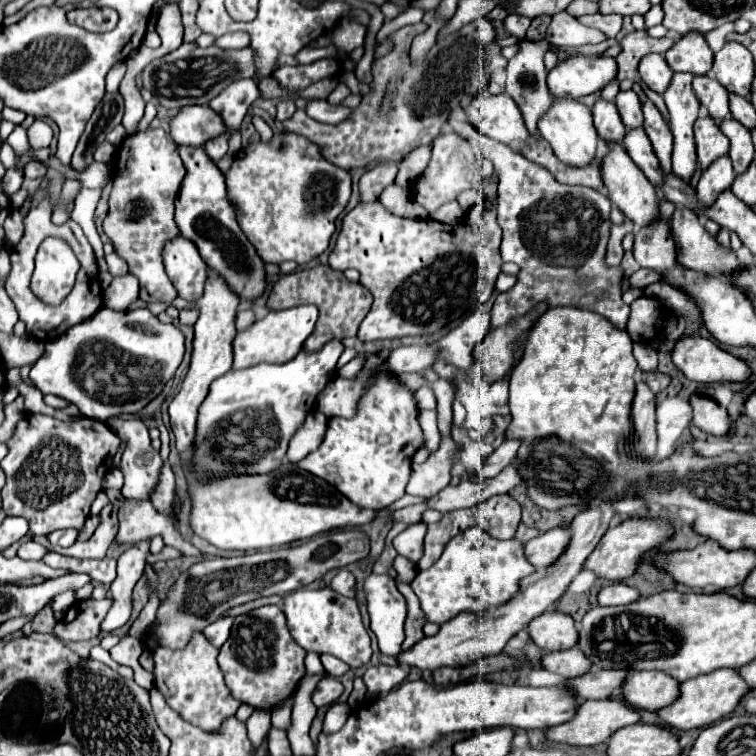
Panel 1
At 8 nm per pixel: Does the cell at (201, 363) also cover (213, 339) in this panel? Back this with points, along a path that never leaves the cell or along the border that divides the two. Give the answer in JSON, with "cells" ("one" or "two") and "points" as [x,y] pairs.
{"cells":"one","points":[[209,351]]}

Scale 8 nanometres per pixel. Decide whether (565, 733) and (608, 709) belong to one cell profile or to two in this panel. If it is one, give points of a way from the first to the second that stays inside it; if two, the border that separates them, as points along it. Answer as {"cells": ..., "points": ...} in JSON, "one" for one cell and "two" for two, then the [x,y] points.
{"cells":"one","points":[[586,729]]}

